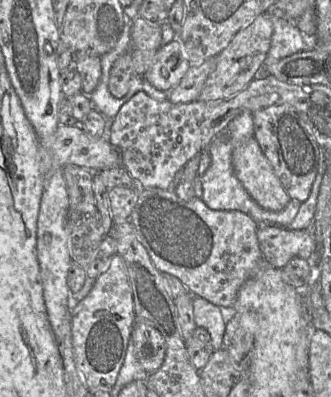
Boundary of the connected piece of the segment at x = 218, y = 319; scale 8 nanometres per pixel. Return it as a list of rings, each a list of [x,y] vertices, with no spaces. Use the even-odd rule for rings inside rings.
[[[197,295],[193,297],[195,324],[209,332],[215,350],[224,347],[226,323],[233,310],[233,308],[220,308]]]

